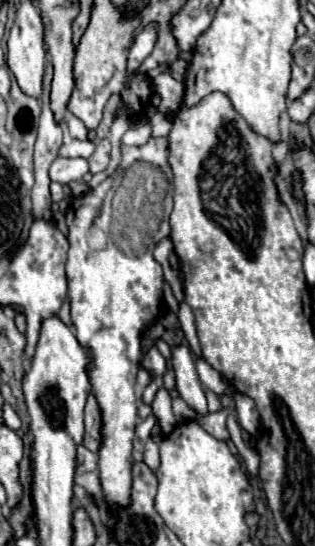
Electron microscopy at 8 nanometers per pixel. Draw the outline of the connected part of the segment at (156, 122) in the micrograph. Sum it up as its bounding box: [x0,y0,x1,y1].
[151,111,171,137]

